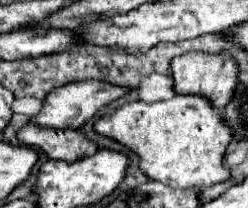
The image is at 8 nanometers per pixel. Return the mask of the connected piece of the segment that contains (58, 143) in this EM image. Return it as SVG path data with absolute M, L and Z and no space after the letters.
M33 122L25 124L17 132L19 140L27 146L39 146L49 154L51 160L75 162L85 156L93 156L97 152L97 144L89 140L81 130L59 130L59 128L43 128Z

